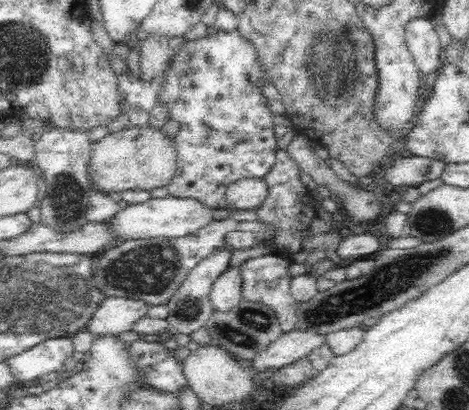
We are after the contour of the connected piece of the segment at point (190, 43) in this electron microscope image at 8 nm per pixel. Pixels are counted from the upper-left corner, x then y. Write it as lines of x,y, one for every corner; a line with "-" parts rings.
210,30
204,39
185,39
178,51
171,51
162,78
157,103
170,107
166,117
180,124
178,133
172,138
174,178
166,185
168,196
193,199
213,210
225,209
225,189
230,183
241,179
264,179
276,159
277,138
274,136
273,112
260,87
261,81
269,84
269,78
260,72
260,64
256,62
256,48
244,40
237,30

